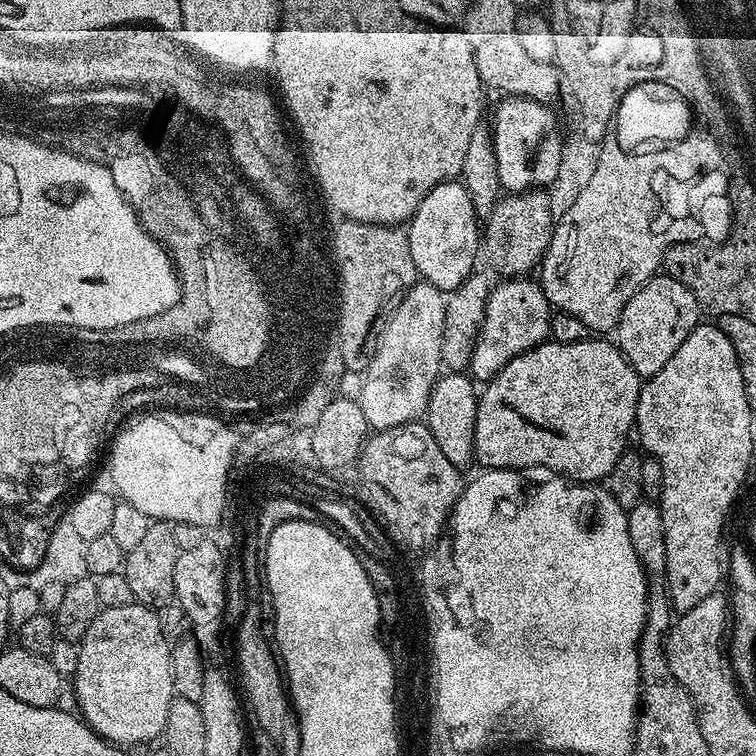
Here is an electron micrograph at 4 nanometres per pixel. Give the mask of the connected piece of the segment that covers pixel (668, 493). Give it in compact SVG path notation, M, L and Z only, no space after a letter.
M707 322L697 324L696 329L686 338L686 342L682 342L682 346L678 346L674 358L670 358L670 362L666 362L666 366L662 366L662 370L658 370L658 374L647 377L641 383L640 393L638 394L638 406L636 407L634 432L637 437L640 435L641 446L639 445L639 447L649 457L655 457L657 460L660 460L662 466L664 488L660 492L658 503L662 510L662 526L666 530L666 566L664 567L663 575L666 577L666 595L671 607L677 613L689 612L694 606L698 606L698 602L702 602L702 598L706 598L710 593L717 591L721 587L720 579L723 576L725 579L726 564L722 556L720 560L720 542L722 542L722 537L724 536L724 533L720 530L720 516L723 508L728 505L730 493L736 492L738 478L744 476L746 442L754 435L751 418L753 414L754 411L748 402L747 390L744 388L744 379L742 378L739 360L736 357L735 346L732 344L732 336L729 333L724 333L720 328L715 328L712 324L707 324Z

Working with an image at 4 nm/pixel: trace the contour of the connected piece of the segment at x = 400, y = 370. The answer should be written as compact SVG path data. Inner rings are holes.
M425 280L417 281L387 321L376 345L375 354L363 373L362 396L359 400L362 414L373 431L384 431L394 426L421 419L428 408L428 398L442 372L441 344L445 325L445 293Z

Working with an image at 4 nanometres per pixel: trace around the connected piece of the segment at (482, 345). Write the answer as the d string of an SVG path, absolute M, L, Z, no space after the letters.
M504 278L493 287L486 302L486 314L474 342L474 354L470 358L467 371L473 381L487 382L518 354L534 346L545 343L552 331L554 309L539 283L532 278Z

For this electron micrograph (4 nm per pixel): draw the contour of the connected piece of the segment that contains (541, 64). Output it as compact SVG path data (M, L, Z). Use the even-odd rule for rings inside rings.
M515 31L510 32L489 32L483 37L484 40L475 45L476 65L480 75L480 83L485 89L497 88L504 92L505 97L524 96L528 100L542 100L552 102L552 99L560 92L562 77L555 65L535 56L533 49L523 44L516 37ZM532 52L534 53L532 53Z

